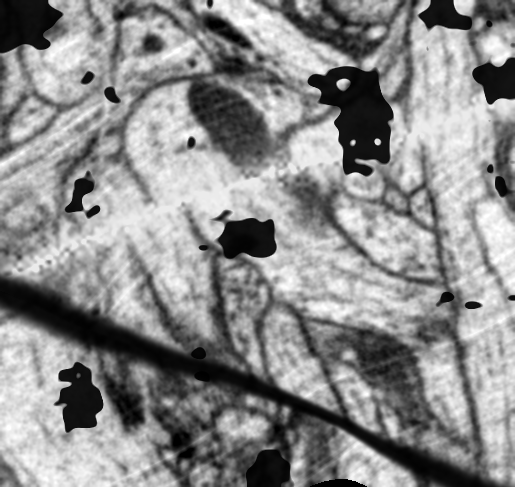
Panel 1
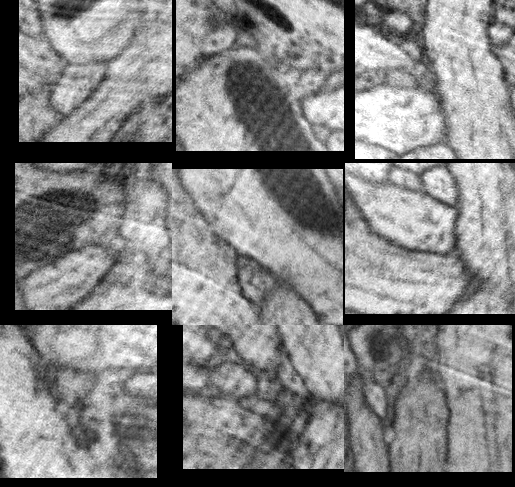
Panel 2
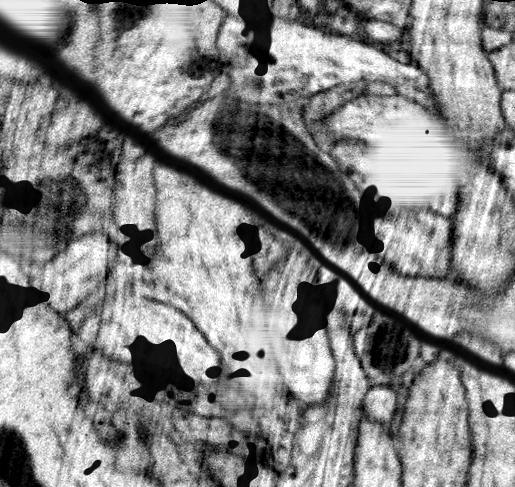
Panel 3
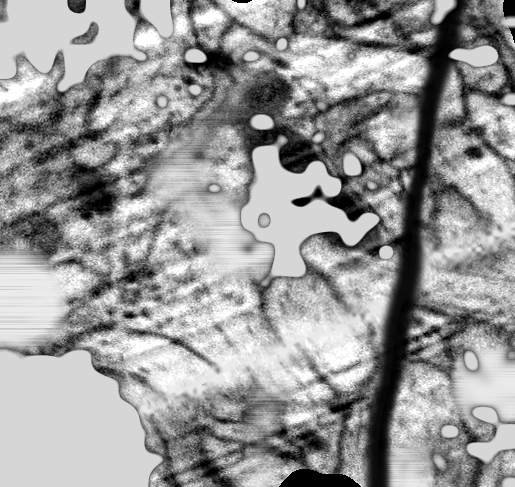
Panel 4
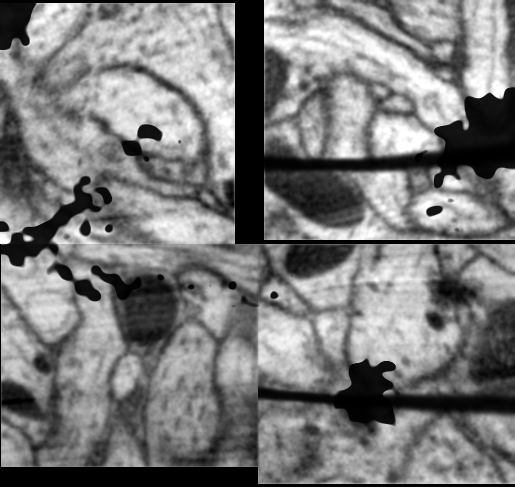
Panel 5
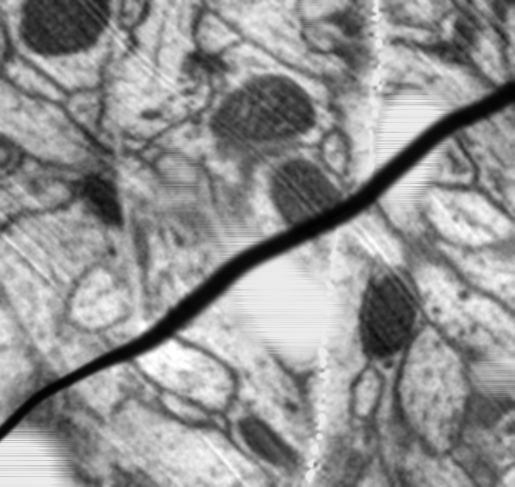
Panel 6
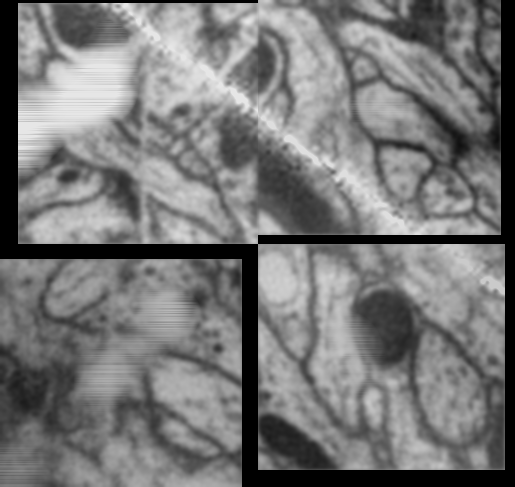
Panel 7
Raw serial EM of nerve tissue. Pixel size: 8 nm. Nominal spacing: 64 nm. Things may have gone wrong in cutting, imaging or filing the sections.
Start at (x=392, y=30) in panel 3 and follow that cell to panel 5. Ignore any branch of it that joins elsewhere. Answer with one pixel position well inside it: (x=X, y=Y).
(x=380, y=18)

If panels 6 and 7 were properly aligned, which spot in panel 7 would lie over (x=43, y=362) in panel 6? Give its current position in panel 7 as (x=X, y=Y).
(x=13, y=362)

